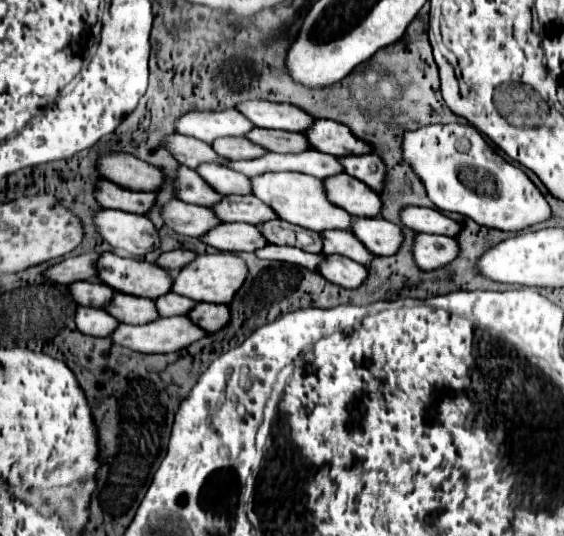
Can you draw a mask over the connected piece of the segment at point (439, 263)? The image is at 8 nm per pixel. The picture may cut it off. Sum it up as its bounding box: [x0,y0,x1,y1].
[414,234,460,270]

